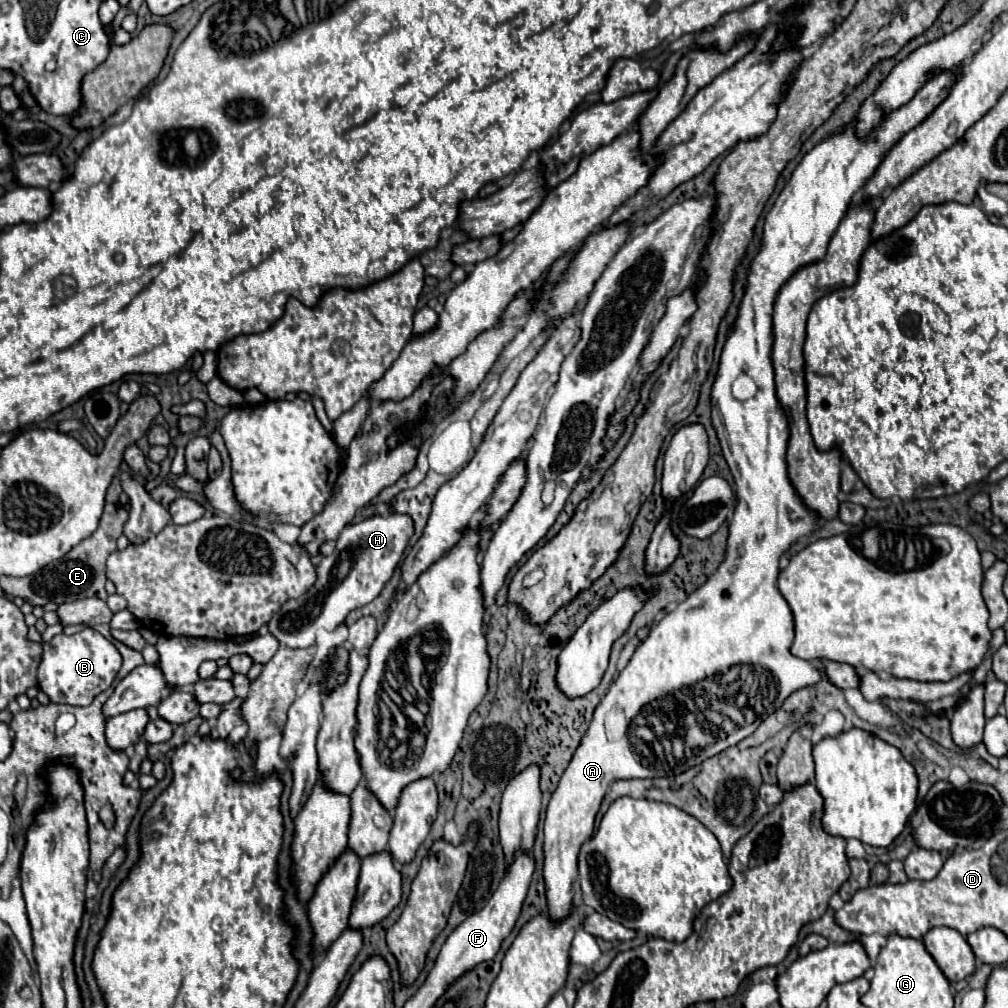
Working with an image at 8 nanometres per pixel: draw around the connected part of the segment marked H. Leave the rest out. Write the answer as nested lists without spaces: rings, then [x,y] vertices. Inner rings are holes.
[[[389,515],[389,517],[369,517],[341,531],[337,547],[331,555],[309,555],[315,565],[317,581],[299,599],[289,599],[269,621],[269,633],[277,637],[281,647],[305,649],[315,645],[315,633],[323,627],[335,631],[345,617],[367,603],[371,603],[383,589],[383,585],[393,575],[403,549],[413,535],[413,521],[409,515]],[[351,549],[351,569],[347,577],[337,577],[339,573],[339,553]]]

